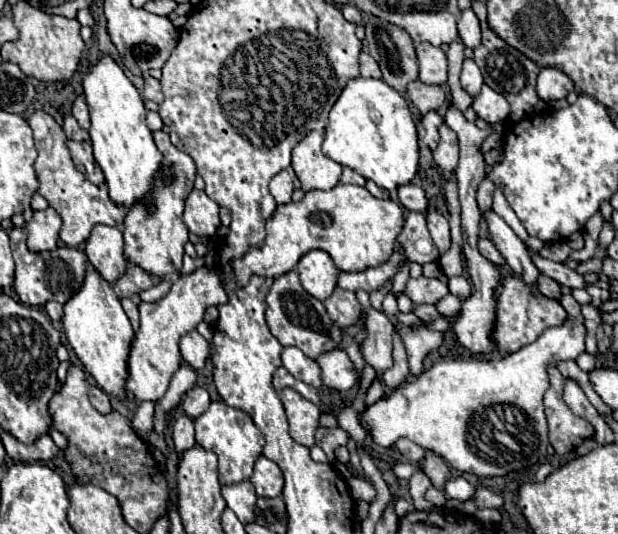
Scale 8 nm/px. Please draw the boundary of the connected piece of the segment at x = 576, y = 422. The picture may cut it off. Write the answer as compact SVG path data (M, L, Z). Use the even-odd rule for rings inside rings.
M549 366L549 390L545 392L545 414L549 422L549 442L555 454L573 452L583 440L593 436L593 424L573 414L563 402L563 376L555 366Z

